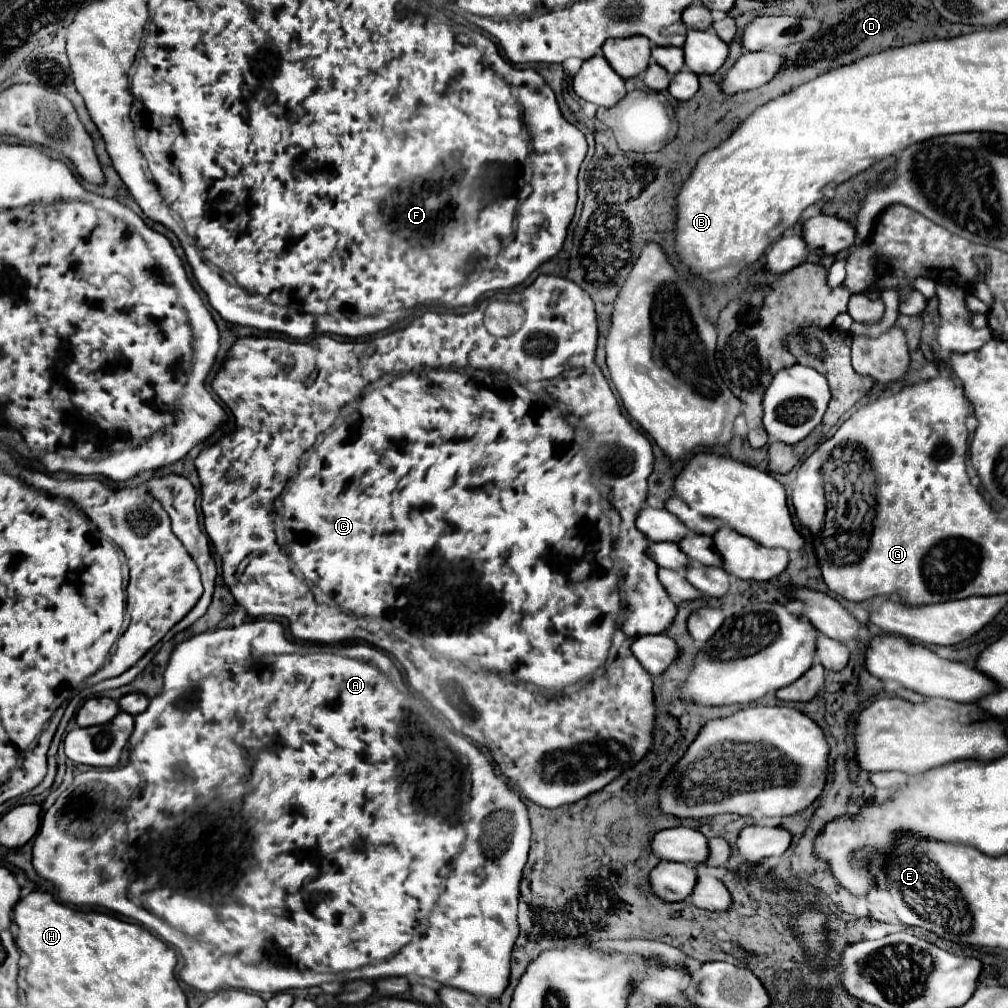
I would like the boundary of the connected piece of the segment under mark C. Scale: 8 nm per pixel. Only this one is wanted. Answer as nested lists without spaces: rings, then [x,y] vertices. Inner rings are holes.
[[[539,275],[527,289],[523,289],[521,293],[511,293],[511,295],[507,295],[507,297],[519,297],[519,299],[515,299],[523,309],[525,309],[525,321],[523,321],[523,325],[521,325],[521,331],[517,331],[517,333],[513,333],[513,335],[507,335],[507,337],[503,337],[503,339],[495,339],[495,335],[491,335],[491,333],[487,333],[487,329],[485,329],[485,325],[483,325],[483,313],[485,313],[485,307],[487,307],[487,301],[483,301],[477,309],[473,309],[473,311],[469,311],[469,313],[465,313],[465,315],[462,314],[454,314],[453,312],[436,312],[428,310],[425,312],[425,315],[423,317],[417,317],[413,323],[409,323],[405,329],[401,329],[401,331],[393,331],[393,333],[387,333],[387,335],[381,335],[381,337],[373,337],[373,339],[367,339],[367,341],[347,341],[347,343],[343,343],[343,341],[335,341],[335,339],[331,339],[331,337],[327,337],[327,335],[319,335],[319,337],[315,337],[315,339],[311,339],[311,341],[283,341],[283,339],[273,339],[273,337],[245,337],[245,339],[239,339],[239,341],[235,341],[235,345],[231,347],[231,351],[229,351],[229,355],[227,355],[227,359],[225,359],[225,363],[223,363],[223,367],[219,369],[219,373],[215,375],[215,379],[213,379],[213,391],[219,395],[219,399],[227,405],[227,409],[233,413],[233,417],[235,417],[235,425],[237,425],[237,429],[235,429],[235,433],[233,435],[229,435],[227,439],[221,439],[219,443],[215,443],[213,447],[207,447],[207,449],[203,449],[201,453],[199,453],[199,457],[195,459],[194,464],[198,473],[199,481],[201,481],[201,509],[203,509],[203,517],[205,517],[205,531],[207,531],[207,535],[211,537],[211,541],[213,541],[213,545],[215,545],[215,549],[217,549],[217,553],[221,555],[221,561],[223,561],[223,579],[225,579],[225,583],[227,583],[227,587],[231,589],[231,593],[233,593],[233,597],[235,597],[235,601],[241,605],[241,607],[245,607],[247,609],[247,613],[251,615],[251,617],[261,617],[261,615],[275,615],[275,617],[285,617],[285,619],[289,619],[289,625],[291,625],[291,633],[293,633],[293,637],[295,639],[301,639],[301,641],[313,641],[313,643],[339,643],[339,641],[351,641],[351,639],[358,639],[361,641],[364,641],[368,644],[372,644],[375,647],[379,647],[383,651],[395,655],[397,657],[397,661],[403,666],[403,669],[405,669],[405,675],[406,679],[408,679],[408,683],[411,686],[411,688],[417,692],[419,696],[421,696],[425,701],[437,712],[440,714],[445,715],[447,717],[448,721],[451,721],[451,725],[453,725],[453,729],[457,731],[457,733],[461,733],[461,735],[467,735],[469,739],[473,739],[473,741],[477,741],[477,743],[481,743],[481,745],[485,745],[489,751],[491,751],[491,755],[493,755],[493,759],[495,759],[495,763],[501,767],[501,773],[503,775],[507,775],[513,783],[515,783],[515,787],[527,797],[527,799],[531,799],[533,803],[537,803],[537,805],[541,805],[541,807],[547,807],[547,809],[555,809],[555,807],[561,807],[561,805],[565,805],[565,803],[575,803],[575,801],[579,801],[579,799],[583,799],[583,797],[587,797],[589,793],[593,793],[593,791],[599,791],[599,789],[603,789],[607,783],[611,783],[611,779],[615,779],[621,771],[625,771],[627,767],[631,767],[631,765],[635,765],[645,753],[647,753],[647,747],[651,745],[651,719],[653,719],[653,699],[651,699],[651,675],[657,675],[659,671],[663,671],[663,667],[669,667],[671,665],[671,659],[675,659],[675,655],[679,655],[679,651],[675,651],[675,641],[671,639],[671,637],[667,637],[667,635],[663,635],[663,631],[671,625],[671,619],[675,619],[675,611],[677,611],[677,607],[675,607],[675,603],[669,599],[669,595],[667,595],[667,591],[663,591],[663,585],[659,583],[659,579],[657,579],[657,565],[647,557],[647,553],[645,553],[645,549],[647,549],[647,537],[643,537],[641,535],[641,531],[637,531],[635,529],[635,517],[637,517],[637,513],[643,509],[643,505],[645,505],[645,497],[647,497],[647,477],[651,475],[651,471],[653,471],[653,453],[651,453],[651,443],[649,443],[649,439],[643,435],[643,433],[639,433],[625,417],[623,417],[623,413],[621,413],[621,407],[619,407],[619,403],[617,403],[617,399],[615,399],[615,395],[611,393],[611,389],[609,389],[609,385],[607,385],[607,381],[605,381],[605,377],[603,377],[603,373],[601,373],[601,369],[595,365],[595,347],[597,347],[597,315],[595,315],[595,307],[593,307],[593,303],[591,303],[591,297],[577,285],[577,283],[571,283],[569,279],[565,279],[565,277],[555,277],[555,275]],[[469,369],[473,369],[473,371],[489,371],[489,369],[499,369],[499,371],[503,371],[503,373],[487,373],[483,379],[475,379],[473,375],[471,375],[471,371]],[[383,375],[395,375],[393,377],[393,381],[391,383],[387,383],[387,385],[381,385],[381,387],[373,387],[371,383],[375,383],[375,381],[379,381]],[[543,379],[549,379],[549,381],[555,381],[555,387],[553,389],[549,389],[547,393],[551,395],[551,397],[555,397],[555,399],[559,399],[561,403],[565,403],[565,407],[567,407],[567,415],[568,417],[565,417],[561,411],[551,411],[547,405],[541,405],[539,401],[537,401],[537,397],[535,395],[531,395],[521,383],[527,383],[527,381],[543,381]],[[349,403],[353,403],[353,413],[351,415],[347,415],[345,419],[343,417],[339,417],[341,415],[341,411],[343,411],[343,407],[347,407]],[[573,425],[576,425],[577,428],[580,426],[585,429],[585,431],[580,431],[580,436],[583,440],[583,445],[587,446],[587,449],[583,451],[583,447],[579,447],[573,439],[575,439],[575,427]],[[327,431],[331,431],[327,437],[325,437],[325,441],[309,455],[309,459],[305,461],[305,465],[303,467],[299,467],[299,463],[301,463],[301,455],[317,441],[317,437],[321,435],[321,433],[327,433]],[[553,455],[555,455],[555,465],[545,465],[549,459],[553,459]],[[591,477],[595,479],[595,483],[601,483],[601,485],[607,485],[607,487],[611,487],[611,505],[613,505],[613,509],[615,511],[619,511],[621,513],[621,531],[619,531],[619,537],[617,537],[617,541],[615,541],[615,549],[613,549],[613,559],[615,561],[621,561],[616,562],[616,569],[620,572],[620,579],[623,579],[623,599],[625,599],[625,603],[627,603],[627,611],[629,611],[629,617],[623,621],[623,633],[627,635],[627,641],[623,643],[623,651],[619,651],[619,655],[617,655],[617,659],[611,663],[611,667],[609,667],[609,671],[603,675],[603,677],[597,677],[597,675],[593,675],[603,663],[605,663],[605,659],[607,659],[607,651],[609,651],[609,647],[611,647],[611,637],[613,637],[613,631],[615,631],[615,619],[619,617],[619,613],[621,613],[621,607],[619,607],[619,579],[615,579],[615,575],[617,575],[617,571],[613,569],[613,565],[611,565],[611,557],[609,557],[609,553],[611,553],[611,541],[609,541],[609,521],[607,521],[607,517],[603,517],[601,515],[601,505],[599,505],[599,501],[601,501],[601,495],[599,495],[599,491],[591,485]],[[289,479],[293,479],[293,483],[295,483],[295,491],[287,491],[287,495],[283,495],[283,503],[287,503],[287,531],[291,533],[291,539],[293,539],[293,545],[291,545],[291,551],[289,551],[289,555],[281,549],[281,545],[277,543],[277,537],[275,537],[275,525],[273,525],[273,519],[275,519],[275,513],[273,513],[273,503],[275,503],[275,499],[281,495],[281,491],[285,489],[285,485],[287,485],[287,481]],[[318,588],[321,589],[321,591],[325,591],[325,593],[329,593],[329,595],[333,595],[333,599],[335,599],[335,605],[327,605],[327,604],[321,604],[317,603],[315,601],[315,597],[313,594],[313,589]],[[413,593],[421,593],[421,609],[431,609],[431,611],[387,611],[387,607],[393,607],[393,603],[397,603],[399,599],[403,599],[403,597],[413,597]],[[593,675],[593,681],[589,681],[589,683],[585,683],[585,685],[581,685],[579,689],[577,689],[577,695],[575,695],[575,691],[573,693],[567,693],[567,697],[559,698],[556,701],[549,701],[549,699],[545,699],[545,701],[539,701],[539,696],[537,693],[534,693],[533,690],[533,698],[531,695],[531,685],[535,685],[537,689],[541,689],[541,691],[545,691],[545,693],[559,693],[559,691],[563,691],[567,685],[573,685],[573,683],[579,683],[579,681],[583,681],[583,679],[589,679]]]

